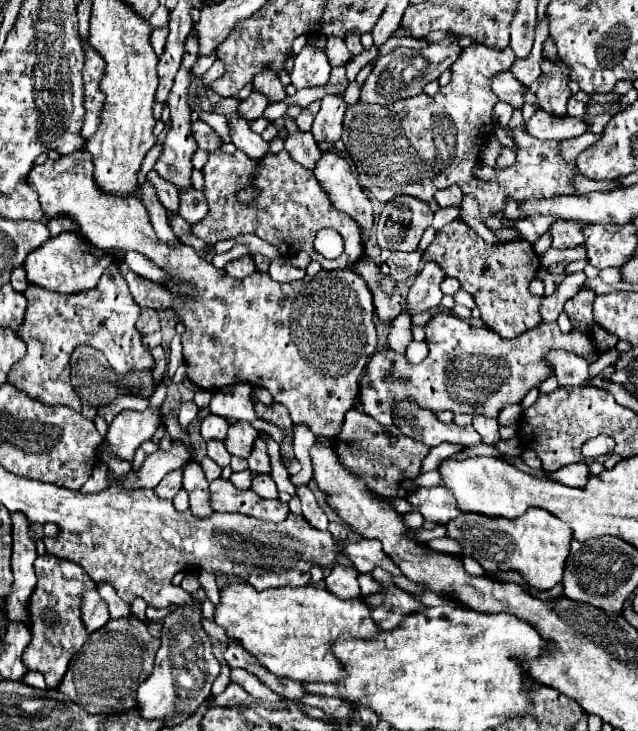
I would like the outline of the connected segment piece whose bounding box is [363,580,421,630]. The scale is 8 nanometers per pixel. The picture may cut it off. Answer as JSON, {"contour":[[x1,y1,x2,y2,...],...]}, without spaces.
{"contour":[[391,580,381,582,387,590,387,594,377,594,377,596,365,596,363,600,367,600,371,604,371,618,379,624,381,630,389,630,395,628,403,618,407,618,411,612,415,612,421,602,417,602,413,596,409,596,407,592,399,590,397,586,391,584]]}

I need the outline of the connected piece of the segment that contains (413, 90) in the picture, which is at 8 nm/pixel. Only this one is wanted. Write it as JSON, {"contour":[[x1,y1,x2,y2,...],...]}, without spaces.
{"contour":[[447,36,435,44,429,44,417,52,409,52,411,48,397,48,391,54,379,56,373,72,369,74,365,86,361,88,361,102,369,104,393,104,401,98,411,98,423,92,423,86,431,80,437,80,461,54,461,46,457,44,455,36]]}

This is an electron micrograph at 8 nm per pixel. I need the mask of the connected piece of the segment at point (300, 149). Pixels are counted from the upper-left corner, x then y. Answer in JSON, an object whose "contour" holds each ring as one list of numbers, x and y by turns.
{"contour":[[291,118,285,120,285,128,289,130,289,138,285,140,285,150,289,152,289,156,297,164,301,164,303,168,313,170,315,164,317,164,317,160,319,160,319,156,321,156,321,150,315,144,313,134,311,132,307,132,307,134,299,132,297,126,295,126,295,122]]}

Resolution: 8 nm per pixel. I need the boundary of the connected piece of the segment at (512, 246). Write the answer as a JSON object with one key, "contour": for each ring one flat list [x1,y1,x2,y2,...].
{"contour":[[453,220,437,232,435,240,423,252,423,262,437,262,447,276,459,278,461,288,475,298,475,304,481,310,481,320,499,336,515,338,541,324,541,298,527,290,527,284,539,270,539,256,527,240,487,244,463,220]]}

